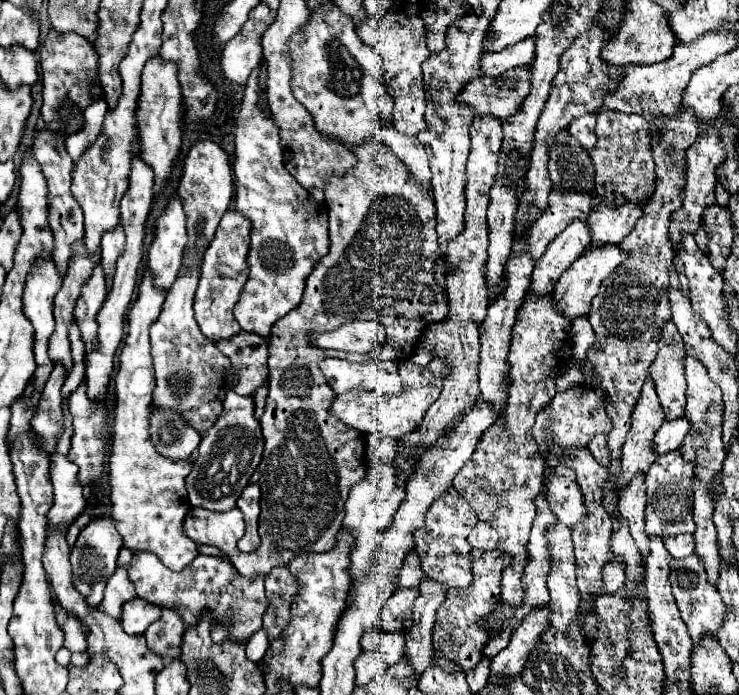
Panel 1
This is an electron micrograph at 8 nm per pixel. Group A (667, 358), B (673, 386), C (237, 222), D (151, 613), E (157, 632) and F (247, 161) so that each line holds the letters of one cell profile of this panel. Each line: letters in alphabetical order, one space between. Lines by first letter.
A B
C
D
E
F

